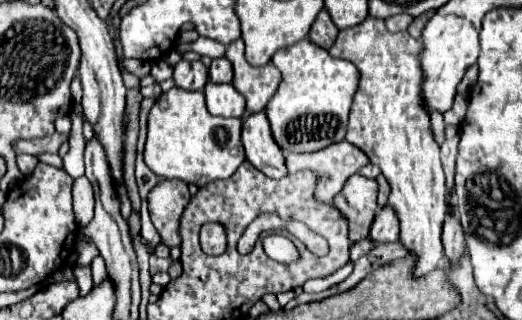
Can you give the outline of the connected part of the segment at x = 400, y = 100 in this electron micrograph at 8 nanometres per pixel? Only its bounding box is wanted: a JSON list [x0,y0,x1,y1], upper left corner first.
[330,16,446,276]

